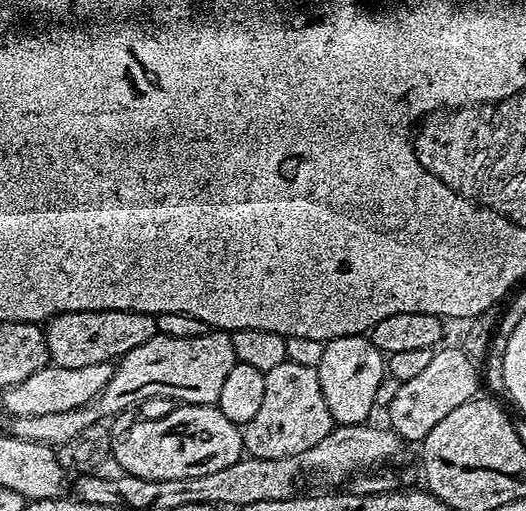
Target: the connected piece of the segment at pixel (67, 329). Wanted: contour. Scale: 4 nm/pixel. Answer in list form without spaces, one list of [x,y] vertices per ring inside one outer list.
[[[103,310],[102,312],[66,312],[48,319],[44,339],[48,345],[51,365],[62,368],[83,368],[86,364],[112,362],[126,352],[146,344],[156,333],[156,320],[151,314],[129,310]]]

